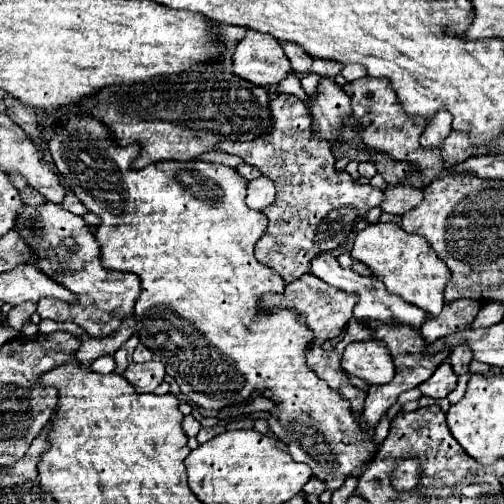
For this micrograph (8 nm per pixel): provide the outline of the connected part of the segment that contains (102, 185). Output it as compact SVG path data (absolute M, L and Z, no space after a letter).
M72 117L64 127L56 127L52 133L52 139L48 143L52 161L56 165L56 169L60 171L62 179L66 181L66 185L76 193L76 197L84 203L84 207L92 213L96 213L102 219L102 225L96 231L96 241L100 245L102 251L102 265L106 269L116 269L116 271L130 271L136 273L142 281L142 291L140 297L134 305L134 317L136 317L136 333L140 337L140 343L144 343L156 357L160 355L160 361L166 367L166 373L170 377L176 379L180 391L196 405L204 407L204 409L222 409L226 405L240 405L244 401L250 399L252 393L262 395L262 397L270 397L270 401L274 403L274 407L268 413L268 423L270 423L270 431L274 433L276 439L280 439L286 445L300 445L300 461L310 465L310 469L314 471L314 477L326 483L326 491L336 491L344 485L346 477L350 477L362 463L368 463L374 453L376 453L376 443L372 439L372 435L368 431L364 431L364 427L358 423L358 419L352 415L350 403L334 389L328 387L326 381L318 379L316 373L306 365L306 351L308 347L316 341L312 335L312 331L306 325L306 319L294 311L294 309L272 309L270 313L264 313L264 309L260 309L260 299L264 293L280 293L286 283L284 279L268 269L266 265L258 263L254 257L254 245L256 241L264 235L266 229L266 217L260 211L252 211L244 205L244 189L246 189L246 179L242 179L236 169L232 167L224 167L224 165L212 165L212 163L202 163L202 161L160 161L160 163L152 163L148 167L144 167L142 171L134 171L130 169L130 163L136 159L136 155L140 153L138 145L130 145L130 147L120 147L116 145L106 127L92 119L92 117Z

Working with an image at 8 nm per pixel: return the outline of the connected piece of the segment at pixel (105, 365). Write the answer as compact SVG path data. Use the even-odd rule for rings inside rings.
M100 357L90 365L90 369L94 369L96 373L112 373L114 371L114 359L112 357Z

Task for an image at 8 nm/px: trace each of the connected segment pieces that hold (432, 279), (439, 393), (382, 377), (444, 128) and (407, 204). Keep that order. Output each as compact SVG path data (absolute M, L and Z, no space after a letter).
M376 223L356 235L350 255L352 259L366 263L374 271L374 277L382 281L390 293L404 297L404 301L430 315L438 315L444 307L444 287L450 279L450 269L424 237L406 233L398 223Z
M444 361L436 369L436 373L420 385L420 391L422 391L422 395L428 395L432 399L444 399L444 397L448 397L448 393L452 393L456 389L456 383L458 383L458 377L452 371L450 361Z
M380 339L354 341L346 345L342 369L370 385L382 385L394 377L392 357Z
M442 109L432 119L428 119L426 129L424 129L422 137L420 137L420 145L424 145L426 149L438 147L440 141L444 137L448 137L450 131L452 131L452 115L446 109Z
M408 185L388 187L384 191L384 201L380 203L380 209L390 215L404 215L406 211L414 209L422 201L422 189L408 189Z

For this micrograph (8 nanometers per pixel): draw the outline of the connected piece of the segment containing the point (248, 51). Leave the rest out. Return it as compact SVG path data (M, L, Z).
M248 31L244 41L236 45L232 59L232 73L260 87L280 83L292 71L282 45L266 33Z

